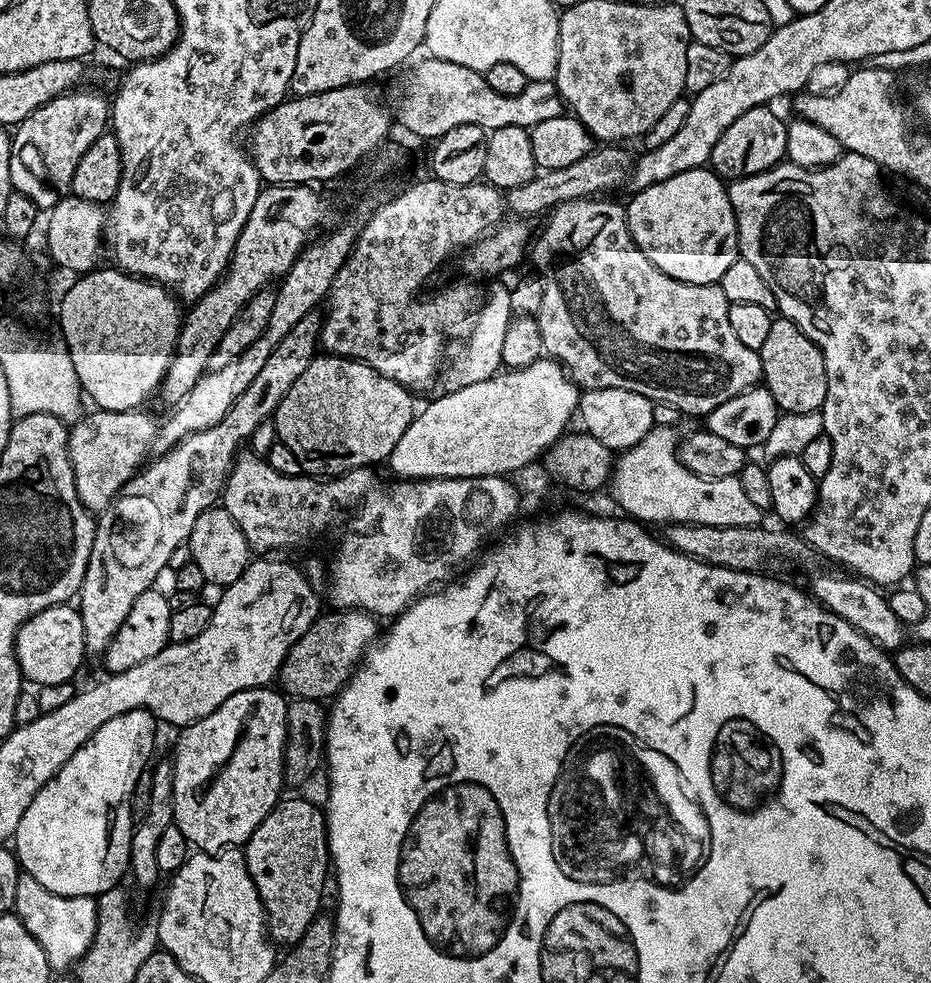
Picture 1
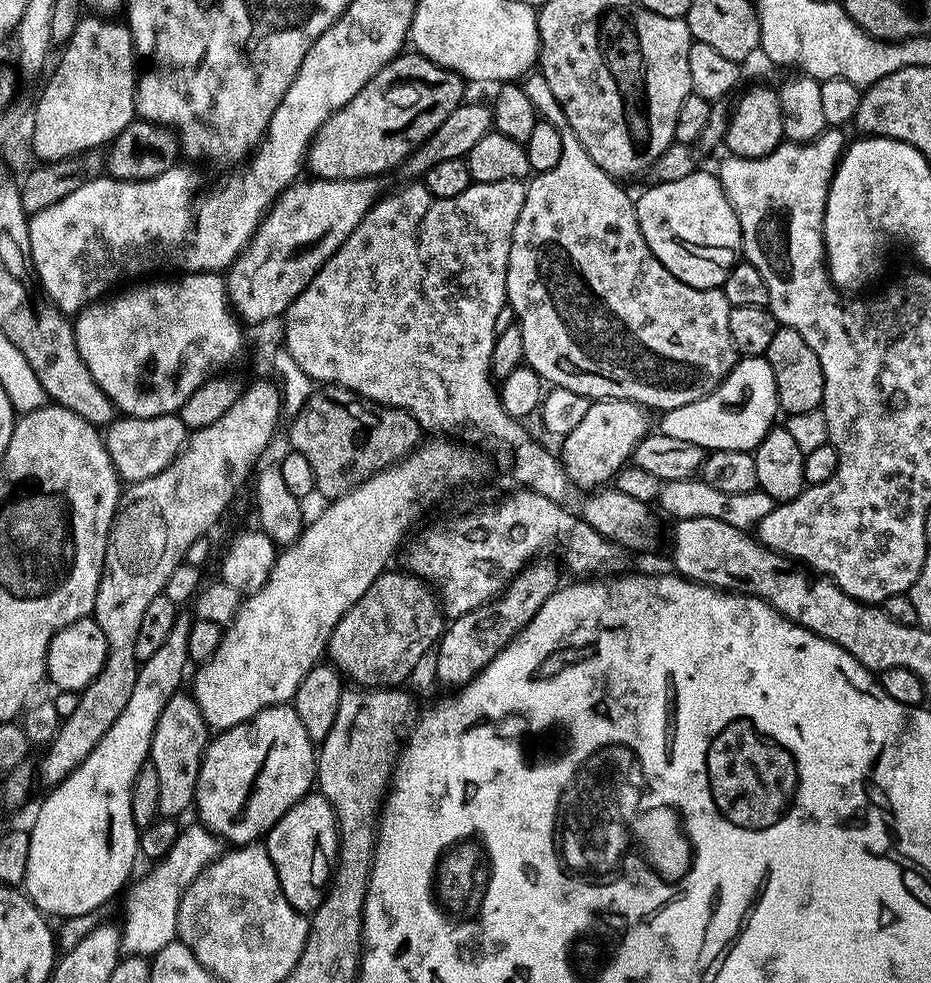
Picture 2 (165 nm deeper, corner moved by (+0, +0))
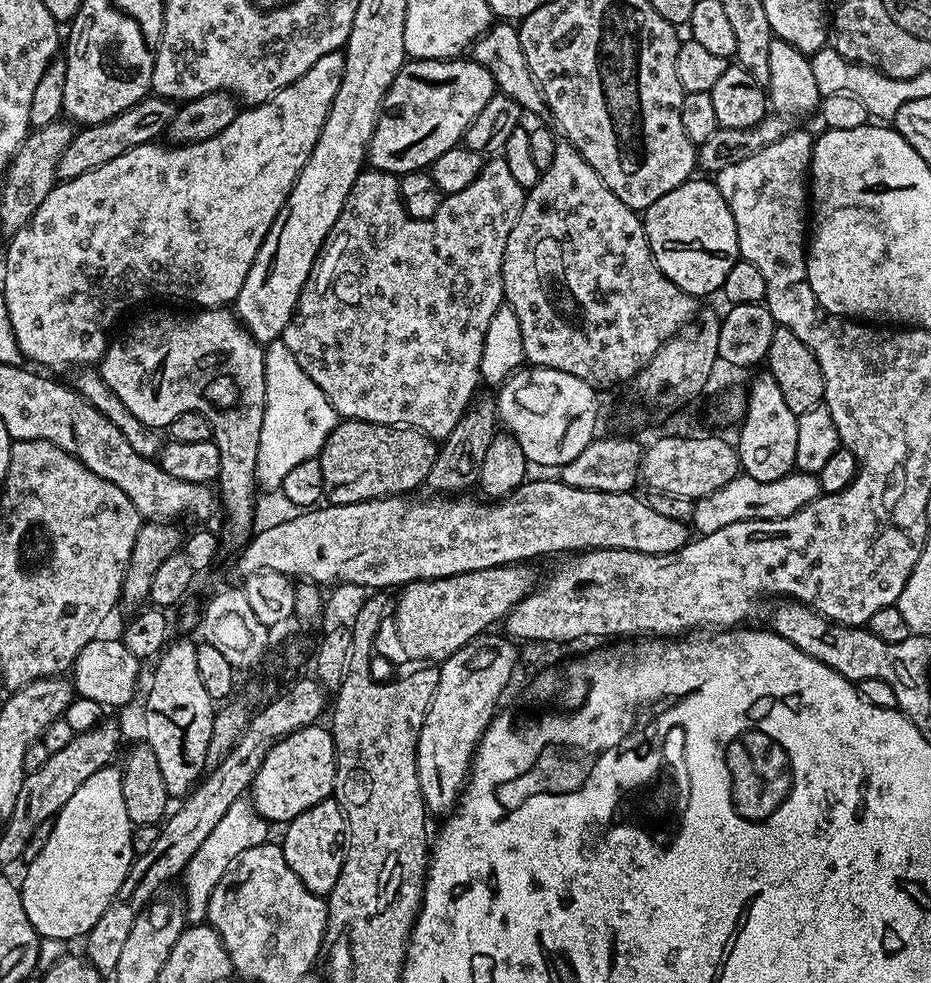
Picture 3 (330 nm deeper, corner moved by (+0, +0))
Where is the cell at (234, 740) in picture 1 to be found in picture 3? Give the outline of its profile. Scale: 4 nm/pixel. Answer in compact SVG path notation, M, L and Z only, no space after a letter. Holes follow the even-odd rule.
M319 723L299 728L279 740L266 754L262 766L252 780L250 803L262 819L287 822L310 810L318 802L329 799L336 786L336 751L331 731Z

